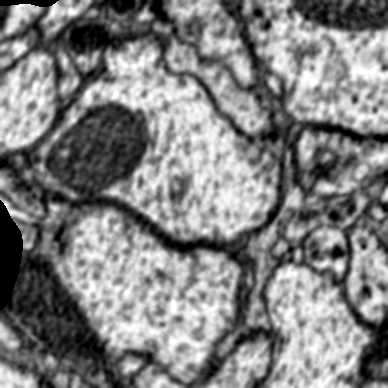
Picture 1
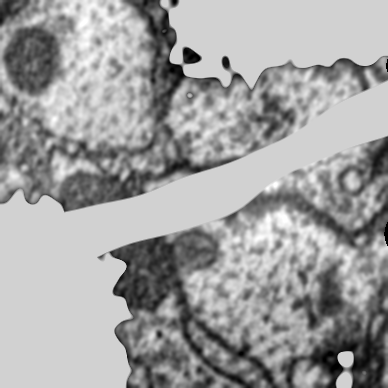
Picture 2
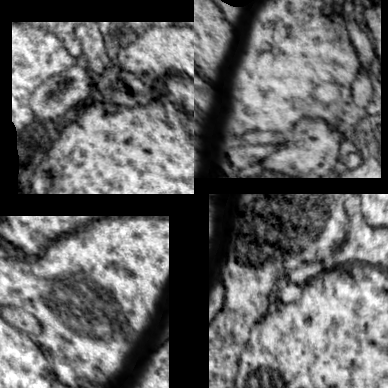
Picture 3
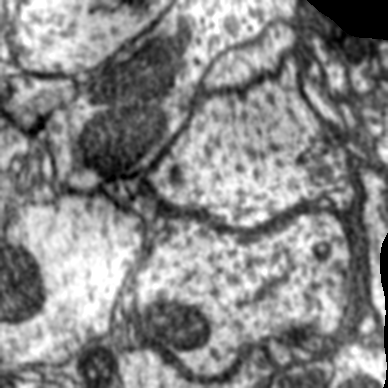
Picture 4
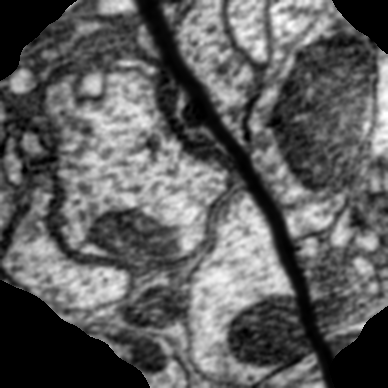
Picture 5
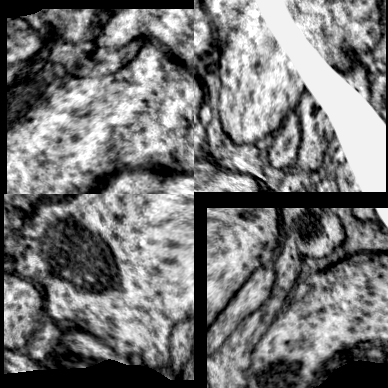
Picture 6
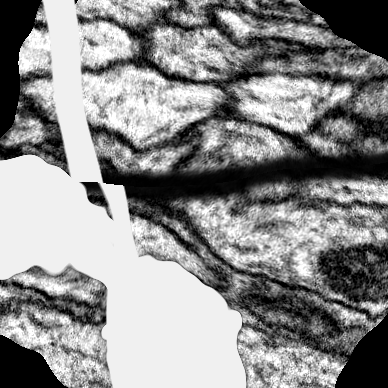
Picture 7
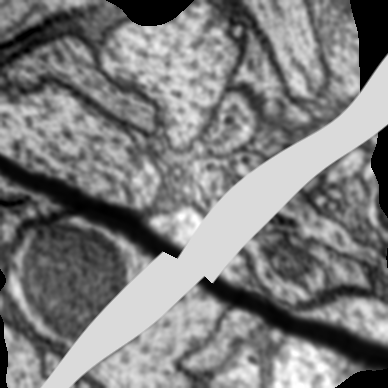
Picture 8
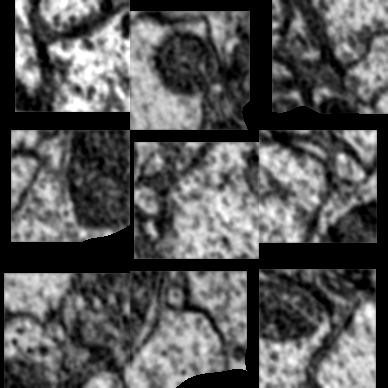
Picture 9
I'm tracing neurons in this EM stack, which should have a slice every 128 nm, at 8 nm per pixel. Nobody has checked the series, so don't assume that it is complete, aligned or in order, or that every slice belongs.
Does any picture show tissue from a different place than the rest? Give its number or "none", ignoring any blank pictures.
7

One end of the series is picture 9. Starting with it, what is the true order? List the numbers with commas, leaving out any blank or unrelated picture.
9, 5, 4, 2, 3, 6, 1, 8

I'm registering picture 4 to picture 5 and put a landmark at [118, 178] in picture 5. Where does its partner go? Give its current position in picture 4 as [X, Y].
[234, 303]

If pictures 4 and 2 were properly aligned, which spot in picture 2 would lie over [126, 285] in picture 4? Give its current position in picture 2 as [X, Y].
[155, 91]

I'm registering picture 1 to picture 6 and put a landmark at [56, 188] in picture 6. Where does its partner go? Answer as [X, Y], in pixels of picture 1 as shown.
[105, 240]

